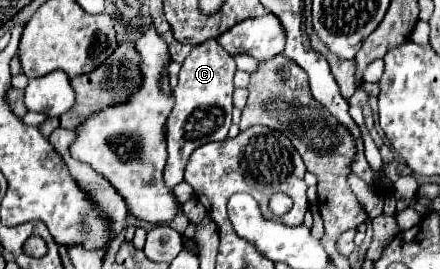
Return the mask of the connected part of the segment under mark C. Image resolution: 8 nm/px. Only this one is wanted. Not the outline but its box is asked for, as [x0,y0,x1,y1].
[163,39,236,189]

